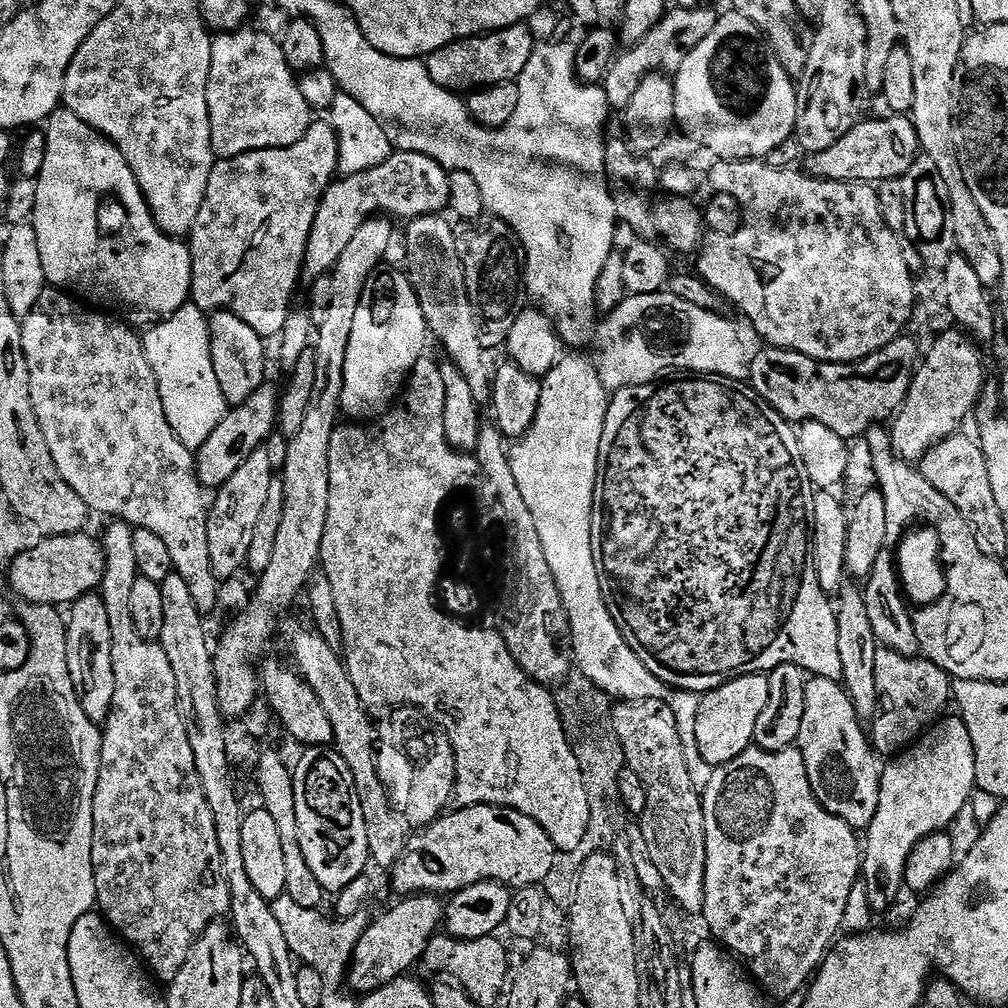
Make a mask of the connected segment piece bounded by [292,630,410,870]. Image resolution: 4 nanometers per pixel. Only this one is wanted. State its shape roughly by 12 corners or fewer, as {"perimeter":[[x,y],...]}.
{"perimeter":[[292,636],[295,667],[334,726],[371,863],[391,870],[409,829],[376,765],[378,732],[341,654]]}

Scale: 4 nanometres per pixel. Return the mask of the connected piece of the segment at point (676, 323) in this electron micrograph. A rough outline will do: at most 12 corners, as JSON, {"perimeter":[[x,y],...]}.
{"perimeter":[[628,296],[596,328],[605,388],[671,368],[744,380],[719,311]]}

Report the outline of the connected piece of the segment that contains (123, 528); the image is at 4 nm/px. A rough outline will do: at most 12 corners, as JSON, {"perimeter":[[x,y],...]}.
{"perimeter":[[102,535],[96,903],[160,982],[231,913],[163,646]]}

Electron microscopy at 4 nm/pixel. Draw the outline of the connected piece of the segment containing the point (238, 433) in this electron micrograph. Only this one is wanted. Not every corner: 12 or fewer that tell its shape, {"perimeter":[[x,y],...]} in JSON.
{"perimeter":[[259,388],[195,453],[196,476],[219,490],[265,443],[276,392]]}

